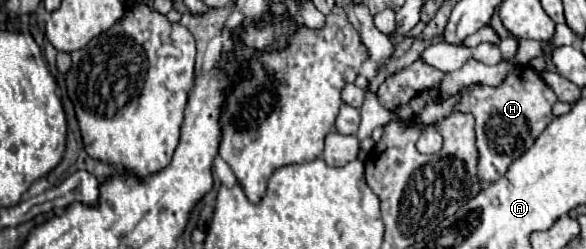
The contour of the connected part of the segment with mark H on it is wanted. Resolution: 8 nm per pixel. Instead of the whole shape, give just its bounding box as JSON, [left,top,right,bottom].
[455,66,555,182]

